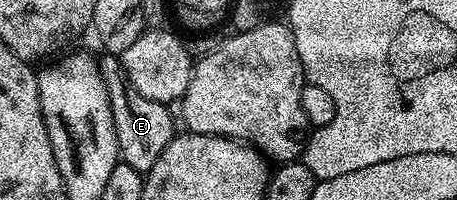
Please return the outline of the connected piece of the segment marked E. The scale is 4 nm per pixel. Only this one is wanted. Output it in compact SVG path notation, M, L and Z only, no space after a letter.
M104 55L99 58L102 79L110 95L110 111L114 115L114 131L120 148L120 161L134 167L141 175L147 175L150 167L158 163L158 155L172 142L174 122L172 110L163 101L146 99L139 91L134 91L134 83L124 70L124 62L119 56Z

